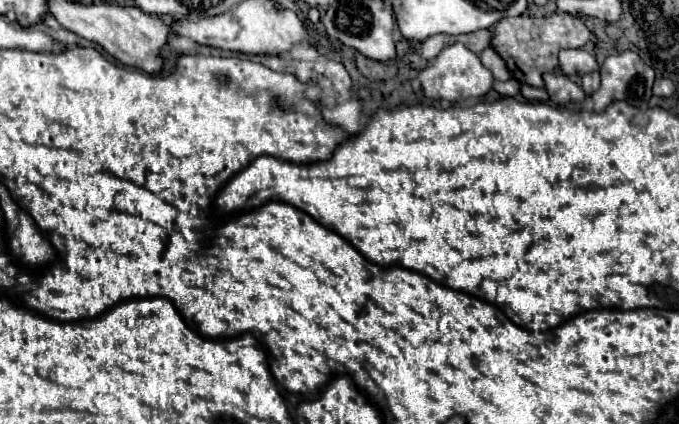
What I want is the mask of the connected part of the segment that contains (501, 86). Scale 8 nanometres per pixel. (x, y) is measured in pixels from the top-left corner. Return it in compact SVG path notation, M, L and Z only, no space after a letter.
M514 78L507 82L495 82L494 89L504 97L515 97L520 93L521 84Z

